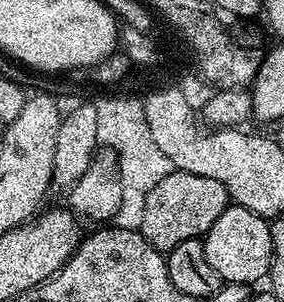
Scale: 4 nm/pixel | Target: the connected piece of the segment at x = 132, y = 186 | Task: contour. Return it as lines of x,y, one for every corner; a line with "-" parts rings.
113,95
97,99
94,105
99,144
115,154
117,180
121,185
120,209
113,218
114,226
123,230
139,230
144,222
145,199
148,198
150,191
153,191
153,187
161,183
166,175
175,171
174,165
172,160
153,143
140,98

